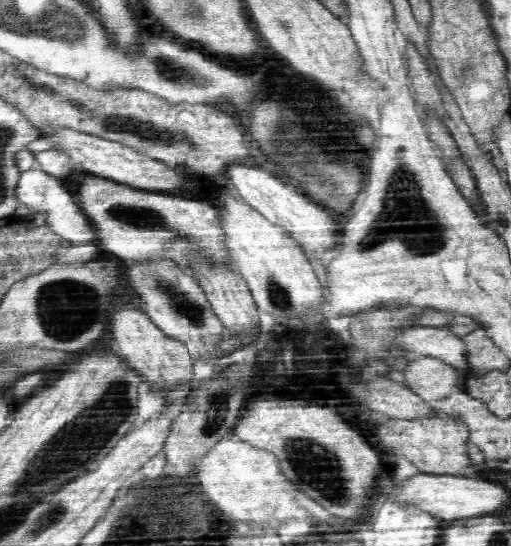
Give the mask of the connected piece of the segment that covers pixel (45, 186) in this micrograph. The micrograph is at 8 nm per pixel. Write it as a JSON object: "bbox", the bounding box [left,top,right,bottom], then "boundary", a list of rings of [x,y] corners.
{"bbox":[16,167,95,245],"boundary":[[[38,167],[20,172],[16,186],[16,197],[19,204],[31,208],[35,213],[46,214],[46,225],[65,241],[75,245],[95,245],[95,232],[92,230],[88,218],[84,212],[80,211],[79,205],[75,204],[74,196],[71,196],[69,189],[57,177]]]}

